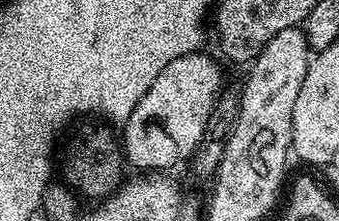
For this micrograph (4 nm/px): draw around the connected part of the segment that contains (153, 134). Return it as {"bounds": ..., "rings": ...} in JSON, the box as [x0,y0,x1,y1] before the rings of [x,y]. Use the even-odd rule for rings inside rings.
{"bounds":[123,53,224,172],"rings":[[[202,53],[185,54],[166,65],[123,123],[123,155],[129,167],[140,172],[166,172],[193,157],[224,86],[217,62]]]}

